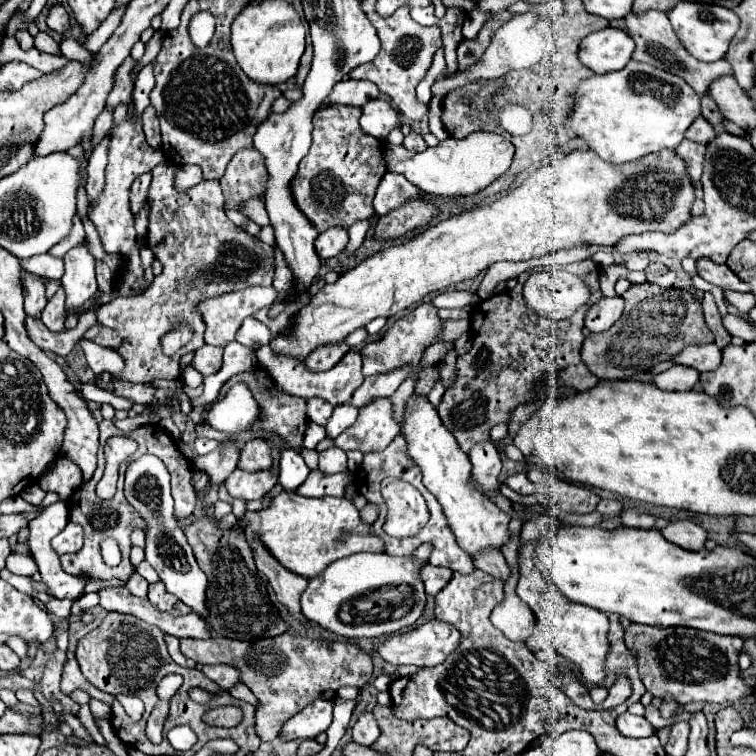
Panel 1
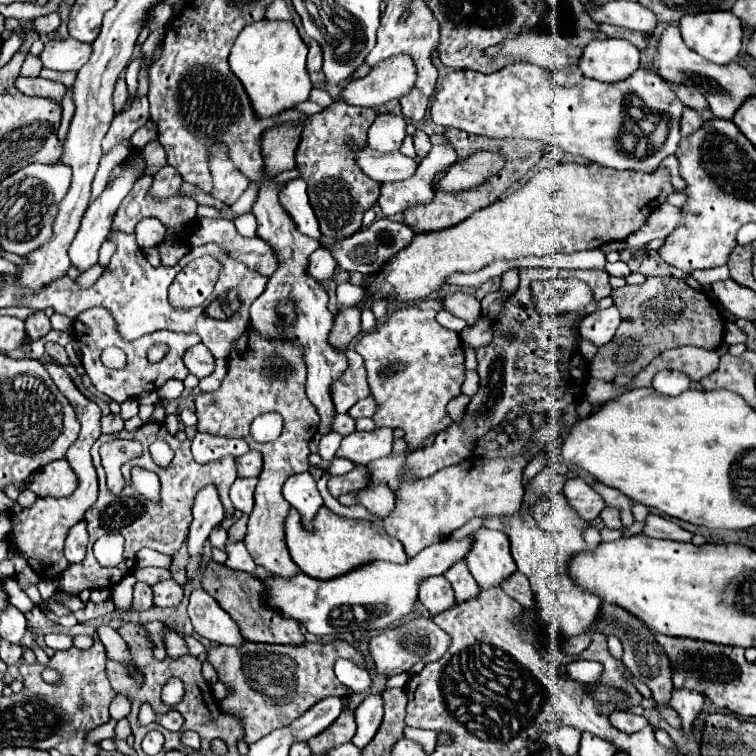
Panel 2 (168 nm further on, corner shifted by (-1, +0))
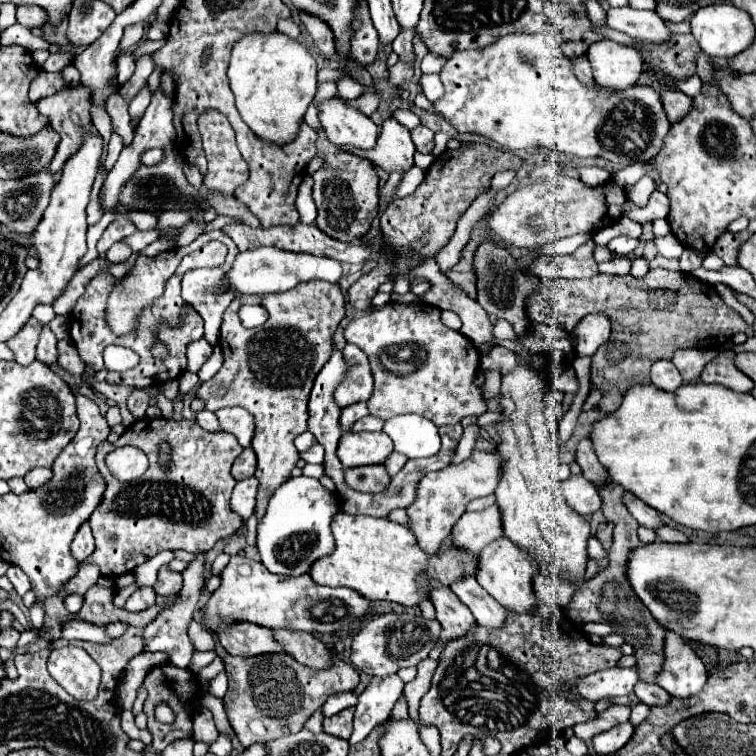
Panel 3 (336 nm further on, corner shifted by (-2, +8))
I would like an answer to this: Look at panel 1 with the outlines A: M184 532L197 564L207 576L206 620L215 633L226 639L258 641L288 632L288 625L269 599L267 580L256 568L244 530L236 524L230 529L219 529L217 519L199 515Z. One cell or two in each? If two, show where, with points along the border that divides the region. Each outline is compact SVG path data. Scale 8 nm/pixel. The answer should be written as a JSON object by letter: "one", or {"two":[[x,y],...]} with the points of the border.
{"A":"one"}

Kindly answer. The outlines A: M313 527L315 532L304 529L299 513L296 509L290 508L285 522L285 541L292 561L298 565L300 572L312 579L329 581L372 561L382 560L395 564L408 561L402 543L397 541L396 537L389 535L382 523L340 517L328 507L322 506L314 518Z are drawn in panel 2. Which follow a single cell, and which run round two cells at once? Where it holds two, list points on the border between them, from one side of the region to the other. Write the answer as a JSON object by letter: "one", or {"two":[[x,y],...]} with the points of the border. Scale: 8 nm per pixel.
{"A":"one"}

